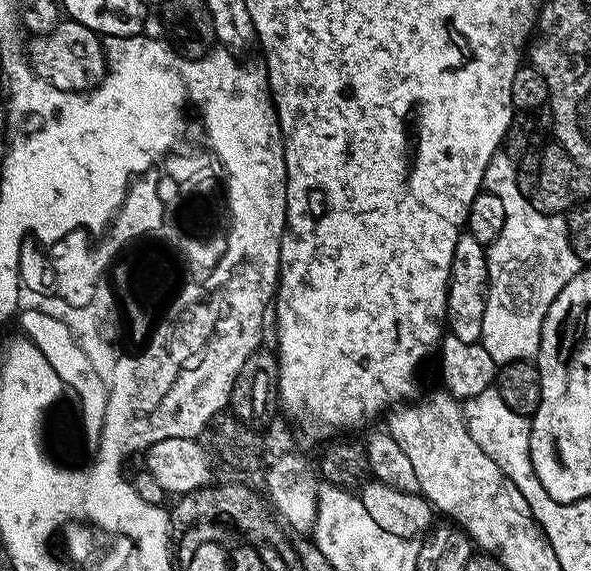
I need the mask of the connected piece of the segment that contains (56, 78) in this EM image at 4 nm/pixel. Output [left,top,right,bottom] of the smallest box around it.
[28,20,106,90]

